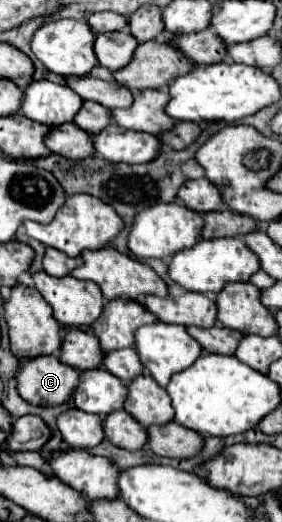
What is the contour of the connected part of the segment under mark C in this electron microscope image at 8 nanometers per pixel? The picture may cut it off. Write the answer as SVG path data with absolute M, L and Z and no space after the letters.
M39 356L19 368L17 390L27 402L31 402L35 406L59 406L59 404L65 404L71 400L75 386L79 384L79 376L81 376L81 372L77 368L63 364L57 356Z

